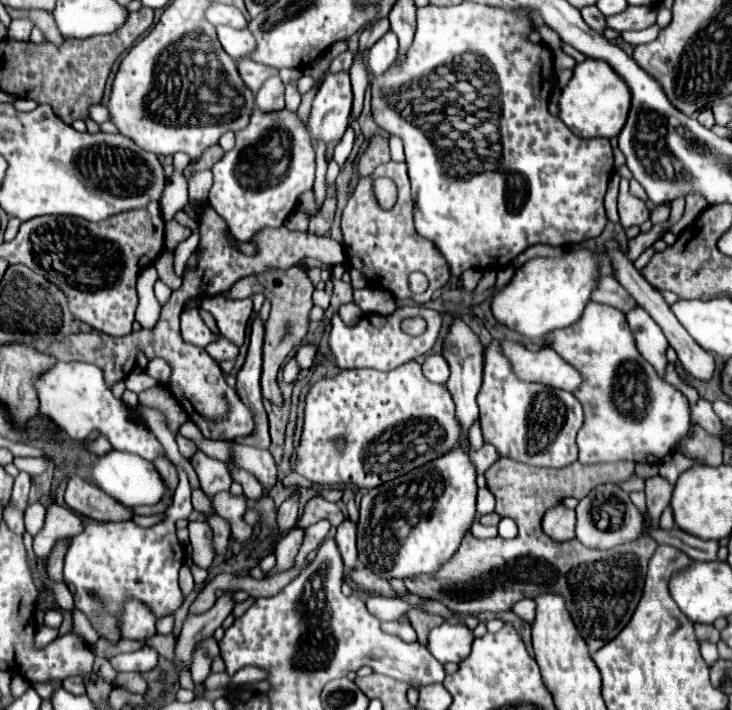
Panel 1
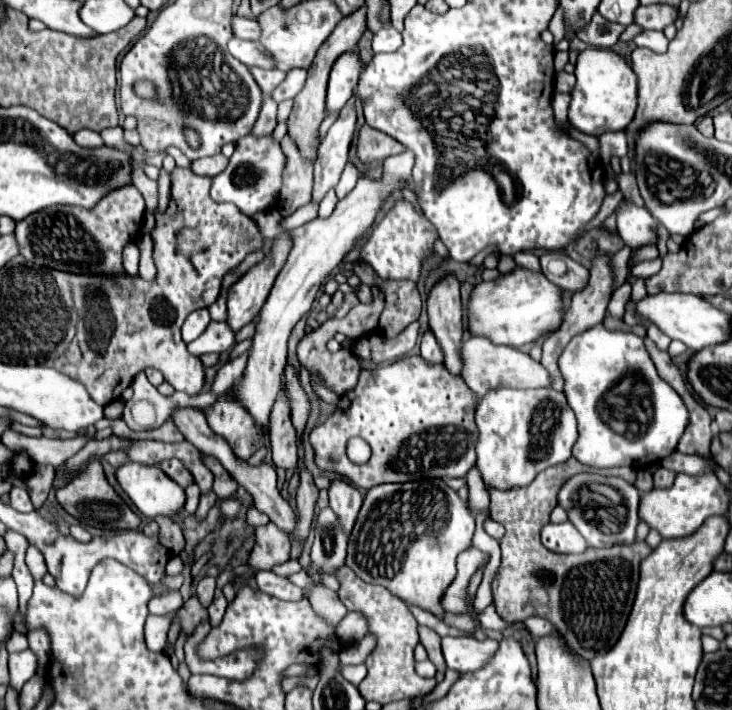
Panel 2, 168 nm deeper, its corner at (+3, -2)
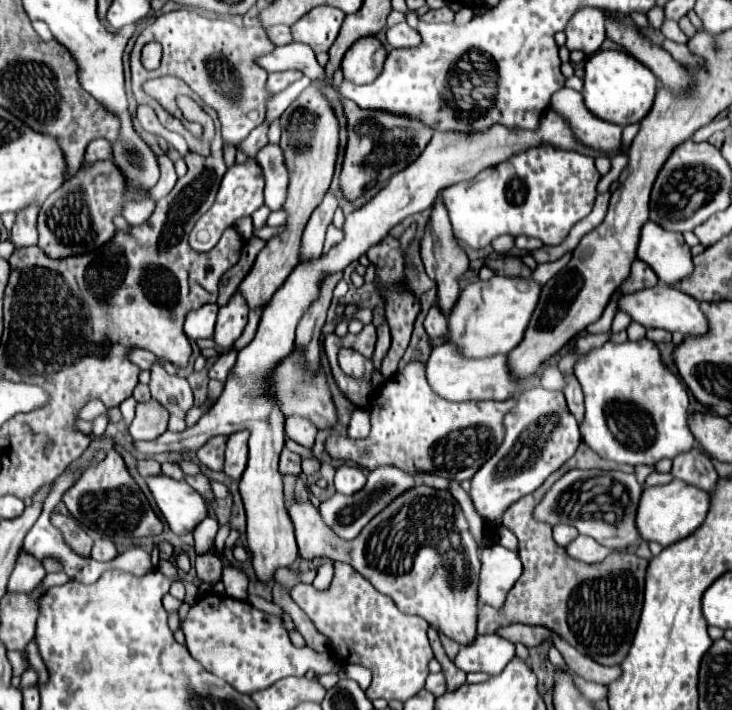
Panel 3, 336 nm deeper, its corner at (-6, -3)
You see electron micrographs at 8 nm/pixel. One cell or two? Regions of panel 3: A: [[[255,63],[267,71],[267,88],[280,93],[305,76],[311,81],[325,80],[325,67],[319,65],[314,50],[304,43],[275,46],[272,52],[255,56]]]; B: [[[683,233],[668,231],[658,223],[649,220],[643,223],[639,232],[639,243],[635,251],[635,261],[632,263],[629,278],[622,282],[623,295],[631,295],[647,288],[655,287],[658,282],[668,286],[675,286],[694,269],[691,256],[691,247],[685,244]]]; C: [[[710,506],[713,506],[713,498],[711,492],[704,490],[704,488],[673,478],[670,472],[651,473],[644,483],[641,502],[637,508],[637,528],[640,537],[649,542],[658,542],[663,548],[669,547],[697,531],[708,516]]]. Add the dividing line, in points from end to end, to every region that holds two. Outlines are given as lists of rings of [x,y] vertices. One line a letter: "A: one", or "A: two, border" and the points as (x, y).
A: two, border (267, 74), (272, 71), (297, 69), (303, 75)
B: two, border (636, 256), (650, 268), (659, 281)
C: two, border (672, 477), (667, 483), (643, 488)

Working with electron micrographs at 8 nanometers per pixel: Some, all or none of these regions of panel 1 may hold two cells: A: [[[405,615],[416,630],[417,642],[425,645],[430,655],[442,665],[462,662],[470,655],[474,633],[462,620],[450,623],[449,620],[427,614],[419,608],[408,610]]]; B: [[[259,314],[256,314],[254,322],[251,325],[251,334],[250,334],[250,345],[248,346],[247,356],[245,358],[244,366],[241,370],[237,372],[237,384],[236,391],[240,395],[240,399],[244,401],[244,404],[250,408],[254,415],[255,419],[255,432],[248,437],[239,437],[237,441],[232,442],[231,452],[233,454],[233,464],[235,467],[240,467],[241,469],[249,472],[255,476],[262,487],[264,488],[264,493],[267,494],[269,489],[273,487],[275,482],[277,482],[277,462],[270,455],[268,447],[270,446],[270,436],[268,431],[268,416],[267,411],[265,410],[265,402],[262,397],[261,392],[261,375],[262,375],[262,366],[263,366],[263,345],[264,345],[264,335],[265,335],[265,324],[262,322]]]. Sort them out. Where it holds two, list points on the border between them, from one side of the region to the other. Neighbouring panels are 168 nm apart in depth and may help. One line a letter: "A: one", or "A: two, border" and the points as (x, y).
A: two, border (446, 620), (436, 625), (427, 634), (425, 645)
B: two, border (236, 442), (252, 445), (267, 449)

